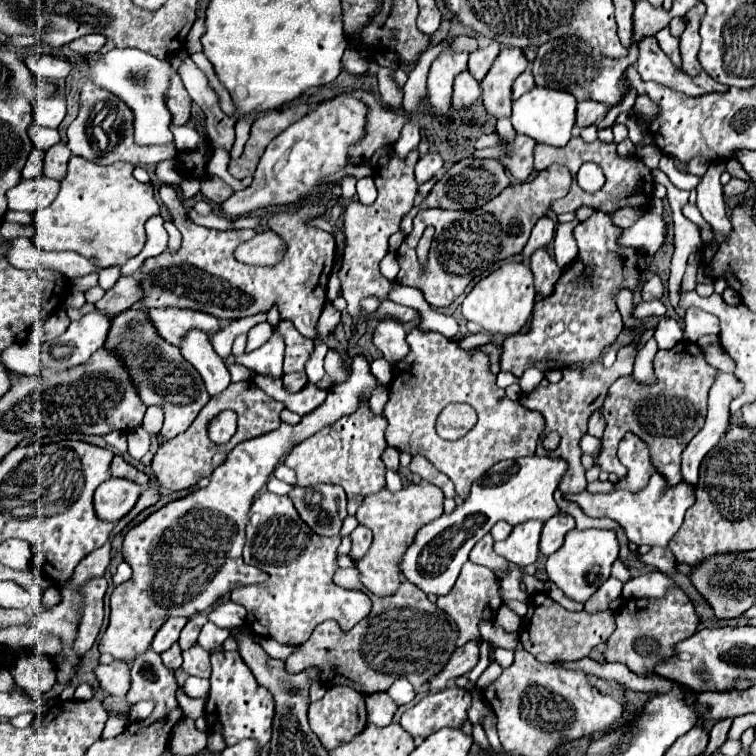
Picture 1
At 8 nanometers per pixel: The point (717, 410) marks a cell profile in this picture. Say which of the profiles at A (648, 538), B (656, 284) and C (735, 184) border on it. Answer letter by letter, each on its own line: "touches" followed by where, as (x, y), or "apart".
A: touches (688, 482)
B: apart
C: apart

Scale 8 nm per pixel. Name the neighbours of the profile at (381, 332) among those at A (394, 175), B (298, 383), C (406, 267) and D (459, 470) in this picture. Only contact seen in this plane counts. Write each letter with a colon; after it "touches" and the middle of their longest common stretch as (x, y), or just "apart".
A: touches (387, 318)
B: apart
C: apart
D: touches (408, 353)

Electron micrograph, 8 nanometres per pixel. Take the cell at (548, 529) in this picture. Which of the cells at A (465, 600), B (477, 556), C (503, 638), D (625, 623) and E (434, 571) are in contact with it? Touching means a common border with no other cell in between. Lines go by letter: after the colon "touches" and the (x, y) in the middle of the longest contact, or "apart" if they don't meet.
A: apart
B: apart
C: apart
D: apart
E: touches (551, 516)

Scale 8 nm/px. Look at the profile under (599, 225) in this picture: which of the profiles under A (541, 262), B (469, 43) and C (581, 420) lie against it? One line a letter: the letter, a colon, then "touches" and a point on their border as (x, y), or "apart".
A: touches (555, 284)
B: apart
C: touches (580, 365)

